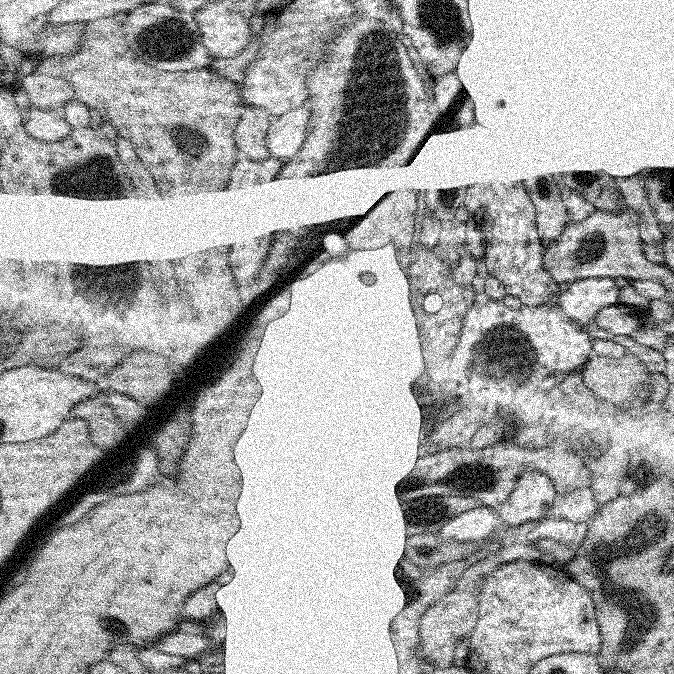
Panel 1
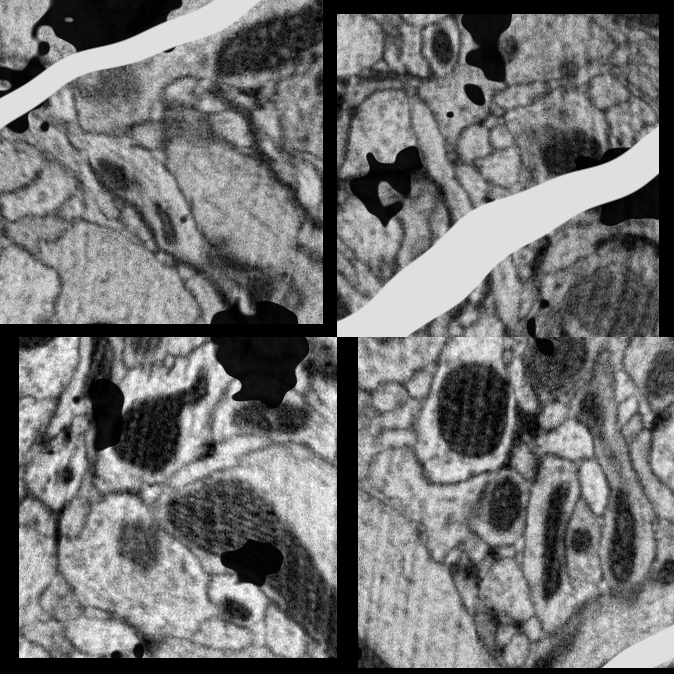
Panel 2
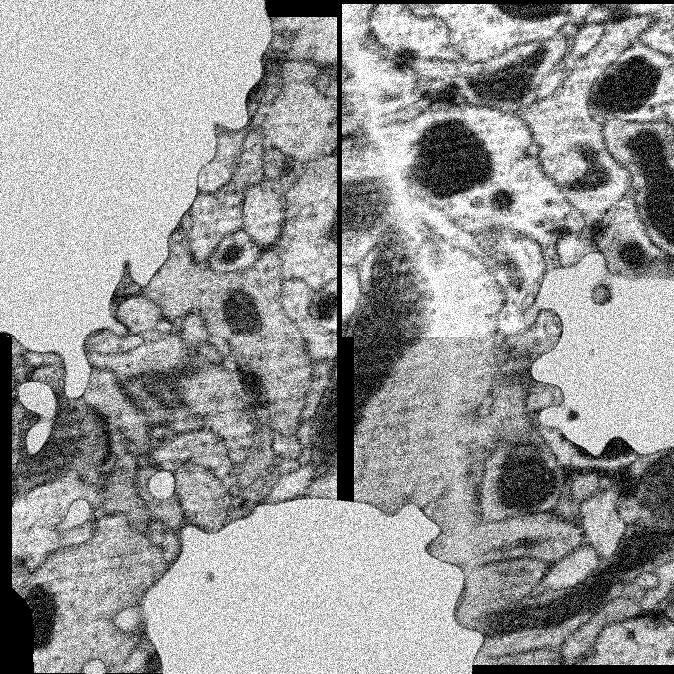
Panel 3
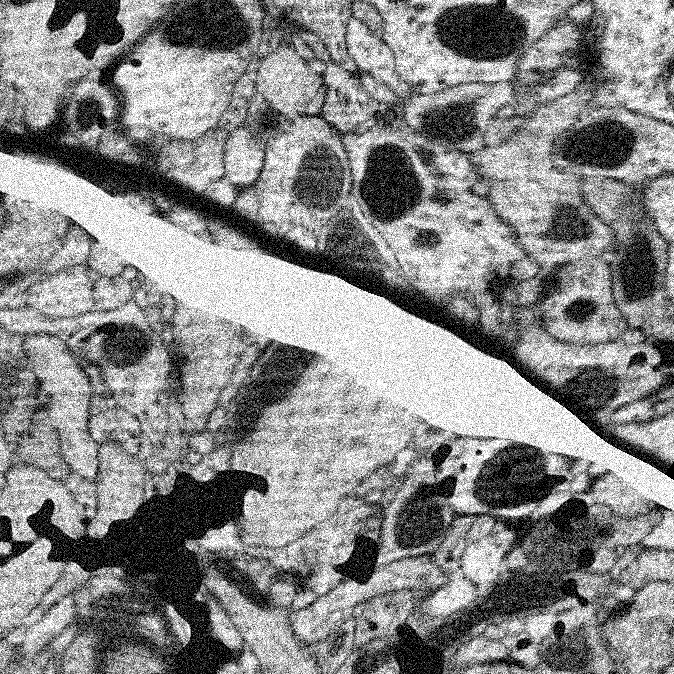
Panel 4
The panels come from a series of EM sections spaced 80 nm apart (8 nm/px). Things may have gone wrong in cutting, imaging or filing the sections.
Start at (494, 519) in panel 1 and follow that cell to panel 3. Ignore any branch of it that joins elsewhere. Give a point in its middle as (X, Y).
(568, 573)

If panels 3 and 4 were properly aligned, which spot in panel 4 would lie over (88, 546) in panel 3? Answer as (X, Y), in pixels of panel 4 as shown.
(9, 494)

